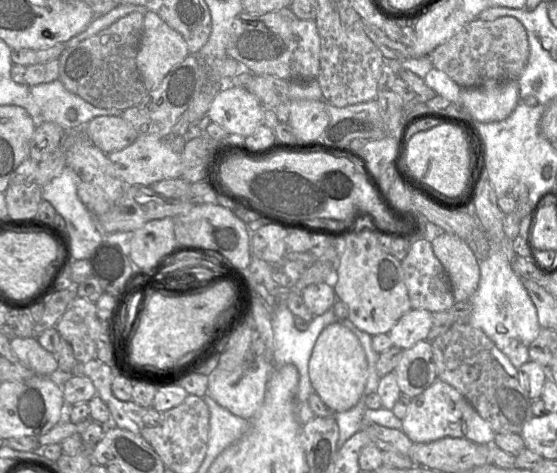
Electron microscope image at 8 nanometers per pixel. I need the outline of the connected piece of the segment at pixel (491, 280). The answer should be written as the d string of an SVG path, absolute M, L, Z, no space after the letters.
M490 238L490 250L488 257L479 262L480 279L477 290L468 299L472 305L472 314L468 323L473 327L482 330L488 338L493 341L495 346L508 357L513 366L518 369L530 360L529 346L536 338L541 327L538 322L535 306L524 288L522 280L511 268L510 261L512 259L512 255L516 254L512 252L511 241L509 250L506 250L501 243L495 243Z

